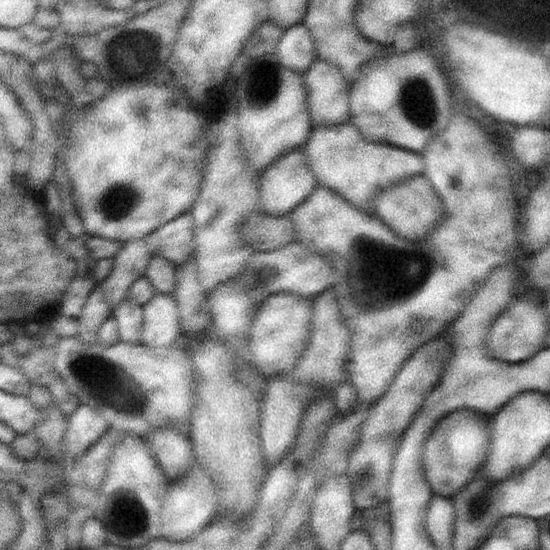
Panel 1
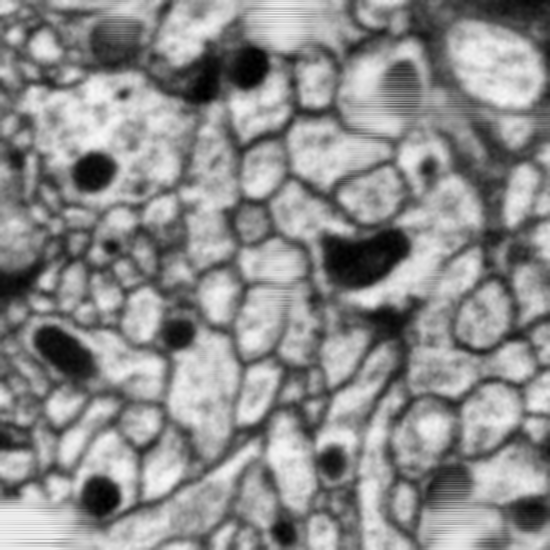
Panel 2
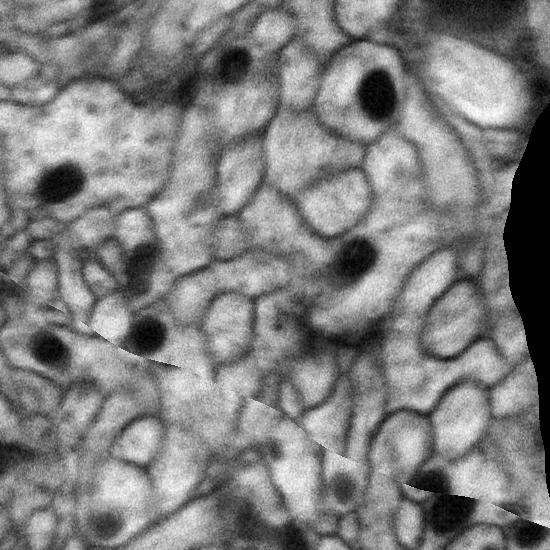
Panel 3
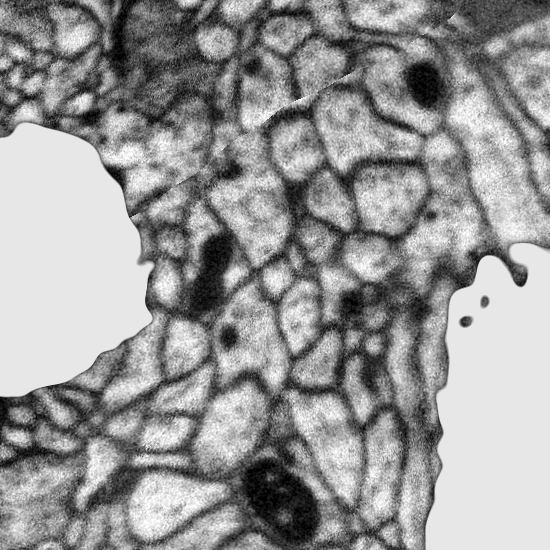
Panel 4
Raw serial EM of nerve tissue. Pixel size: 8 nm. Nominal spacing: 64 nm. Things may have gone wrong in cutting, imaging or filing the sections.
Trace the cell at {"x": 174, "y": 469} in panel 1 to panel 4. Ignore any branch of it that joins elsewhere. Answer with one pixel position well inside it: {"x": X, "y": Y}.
{"x": 162, "y": 434}

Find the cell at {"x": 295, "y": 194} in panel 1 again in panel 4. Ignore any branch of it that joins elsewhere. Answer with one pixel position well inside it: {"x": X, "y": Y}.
{"x": 299, "y": 147}

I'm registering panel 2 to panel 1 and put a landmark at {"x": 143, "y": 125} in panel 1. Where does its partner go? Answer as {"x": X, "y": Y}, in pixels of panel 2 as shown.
{"x": 124, "y": 104}

